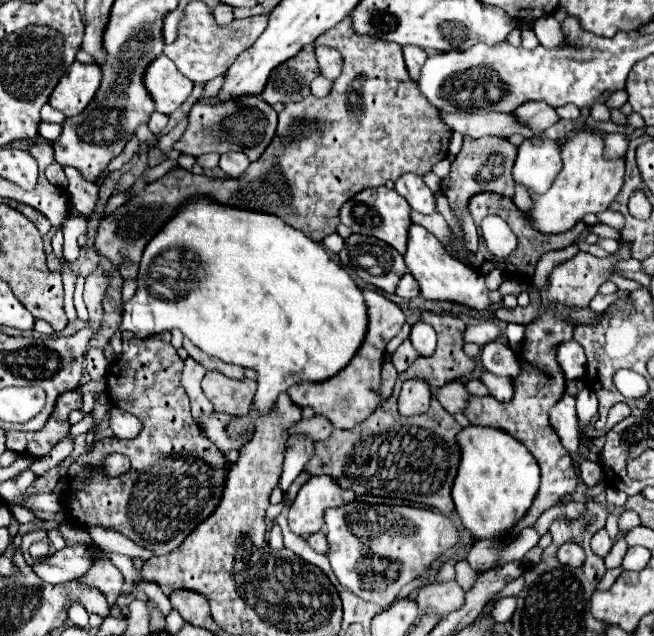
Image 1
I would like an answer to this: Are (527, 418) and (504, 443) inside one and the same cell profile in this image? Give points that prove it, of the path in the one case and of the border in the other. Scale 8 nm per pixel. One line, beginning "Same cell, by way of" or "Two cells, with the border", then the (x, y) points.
Two cells, with the border (471, 425), (497, 428), (508, 432), (510, 436), (522, 442), (534, 455), (536, 462), (538, 462), (541, 470), (541, 484), (531, 508), (518, 522)

